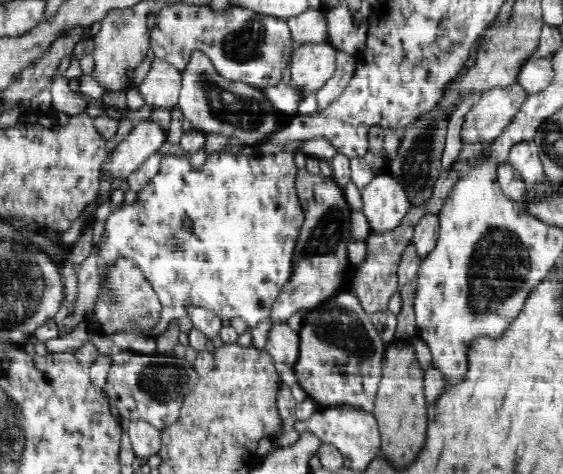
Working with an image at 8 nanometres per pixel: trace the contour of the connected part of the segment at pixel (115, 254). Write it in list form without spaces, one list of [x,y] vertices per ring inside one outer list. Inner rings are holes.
[[[259,145],[255,146],[250,156],[240,153],[229,154],[228,152],[213,152],[207,155],[205,163],[198,170],[195,169],[188,160],[188,156],[183,155],[165,155],[161,158],[159,171],[152,176],[149,184],[145,184],[139,190],[139,201],[133,205],[125,205],[123,209],[114,208],[106,219],[105,232],[97,245],[97,256],[99,259],[105,257],[107,263],[117,263],[121,258],[131,259],[142,271],[145,277],[151,283],[153,290],[157,293],[162,304],[162,314],[159,323],[153,328],[145,328],[140,334],[149,335],[152,339],[162,334],[170,323],[178,323],[180,331],[189,333],[193,327],[187,308],[201,307],[213,311],[214,315],[219,317],[242,317],[250,328],[255,327],[257,323],[270,315],[271,308],[274,307],[277,297],[281,294],[288,277],[293,273],[292,257],[296,247],[296,241],[300,235],[300,229],[304,225],[304,211],[301,205],[298,193],[296,192],[297,166],[295,166],[294,153],[279,152],[269,155],[263,155],[258,151]],[[185,217],[189,217],[193,225],[189,231],[183,227]]]

